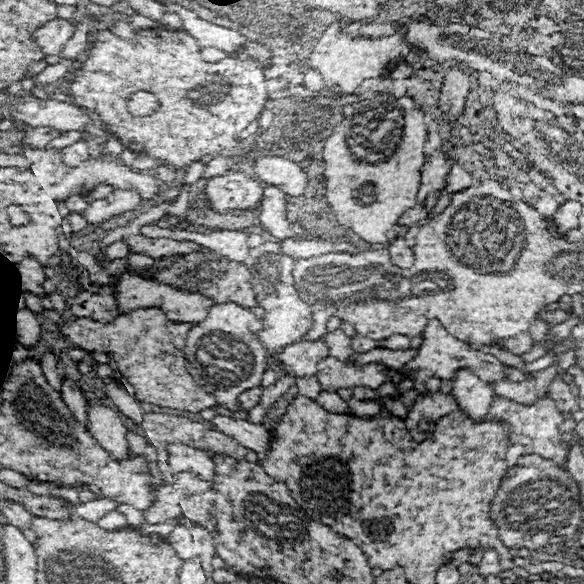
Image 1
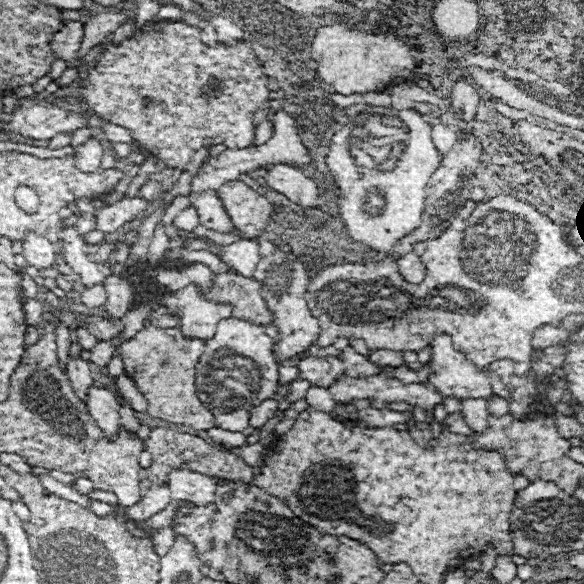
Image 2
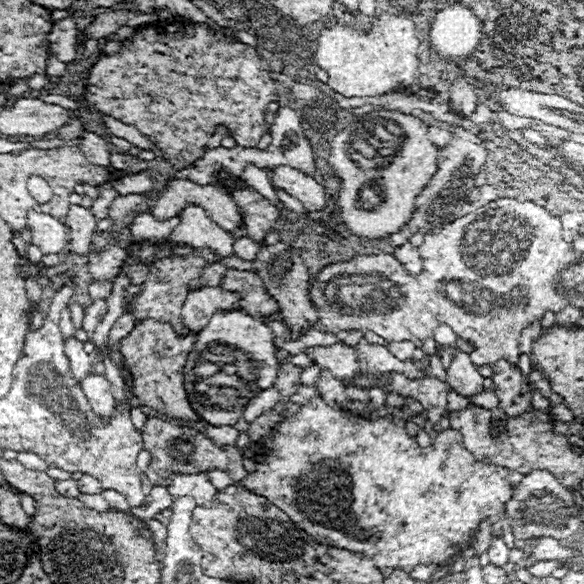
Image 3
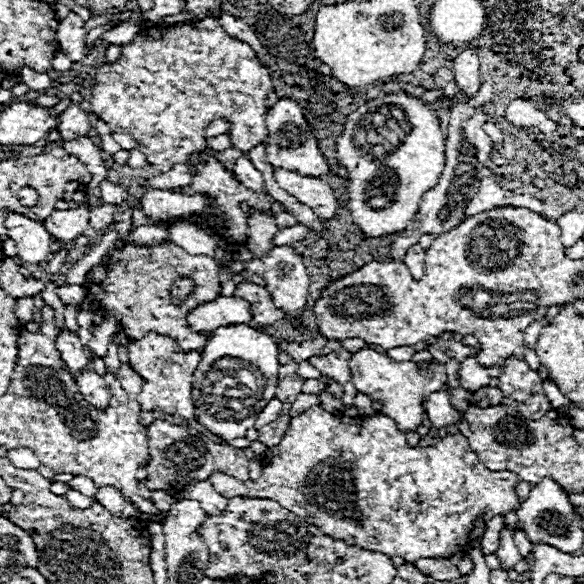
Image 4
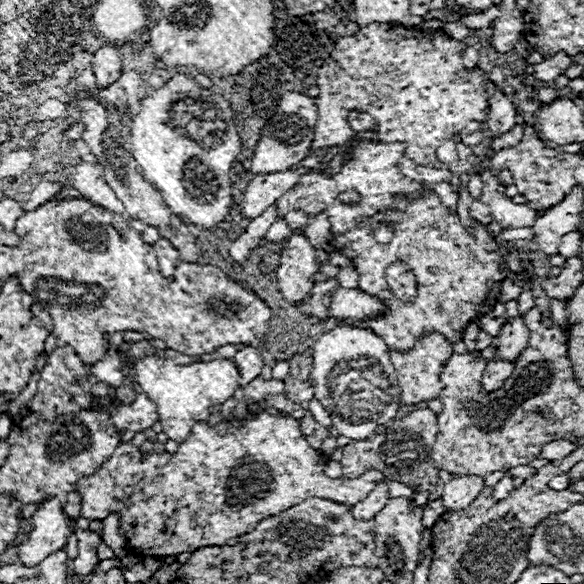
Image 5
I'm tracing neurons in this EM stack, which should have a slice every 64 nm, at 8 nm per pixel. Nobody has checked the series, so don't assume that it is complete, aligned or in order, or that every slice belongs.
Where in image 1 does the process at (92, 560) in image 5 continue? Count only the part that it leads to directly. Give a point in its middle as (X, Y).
(490, 566)

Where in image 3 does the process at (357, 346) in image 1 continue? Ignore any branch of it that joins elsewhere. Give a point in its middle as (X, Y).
(403, 352)

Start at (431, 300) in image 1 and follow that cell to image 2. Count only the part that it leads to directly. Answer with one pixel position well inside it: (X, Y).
(532, 277)

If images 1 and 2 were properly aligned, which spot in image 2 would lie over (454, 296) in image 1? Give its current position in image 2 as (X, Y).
(461, 315)

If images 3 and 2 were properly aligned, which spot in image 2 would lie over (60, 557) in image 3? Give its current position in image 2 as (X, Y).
(51, 555)

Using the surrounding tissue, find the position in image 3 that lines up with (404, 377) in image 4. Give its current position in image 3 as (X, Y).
(410, 372)

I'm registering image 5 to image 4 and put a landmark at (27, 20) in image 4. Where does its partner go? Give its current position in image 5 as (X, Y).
(554, 12)

